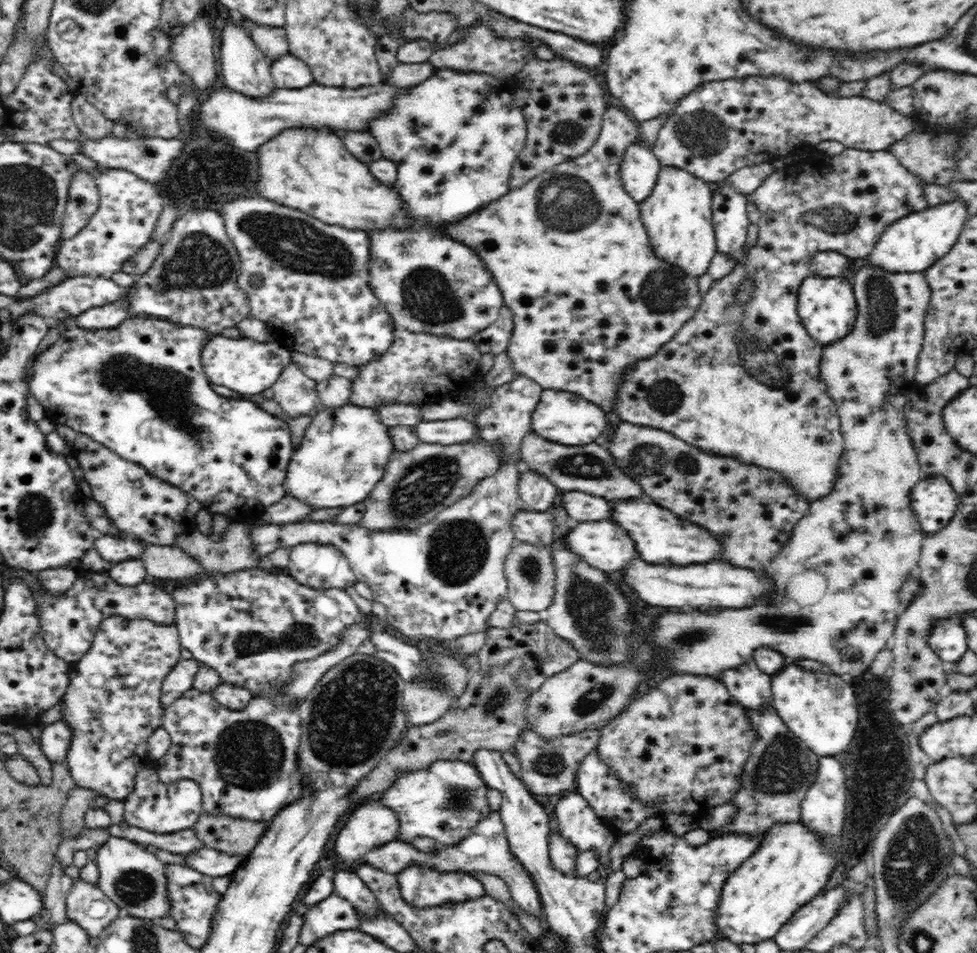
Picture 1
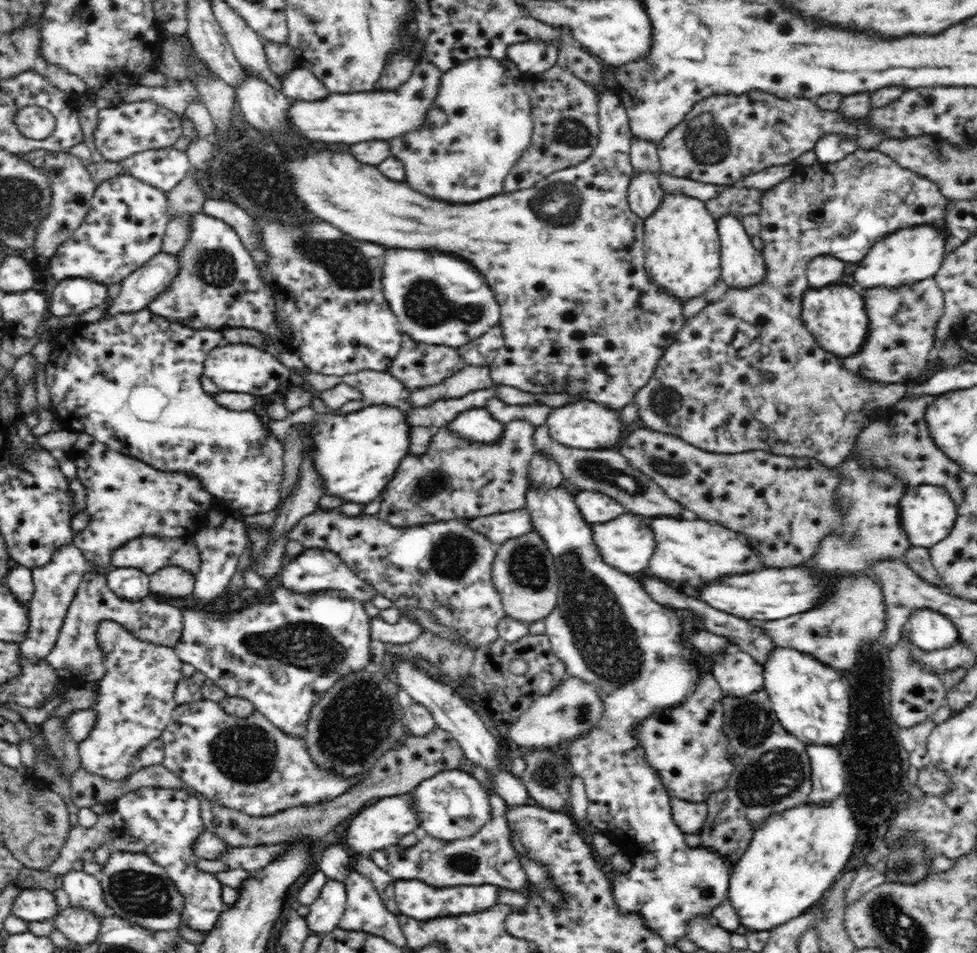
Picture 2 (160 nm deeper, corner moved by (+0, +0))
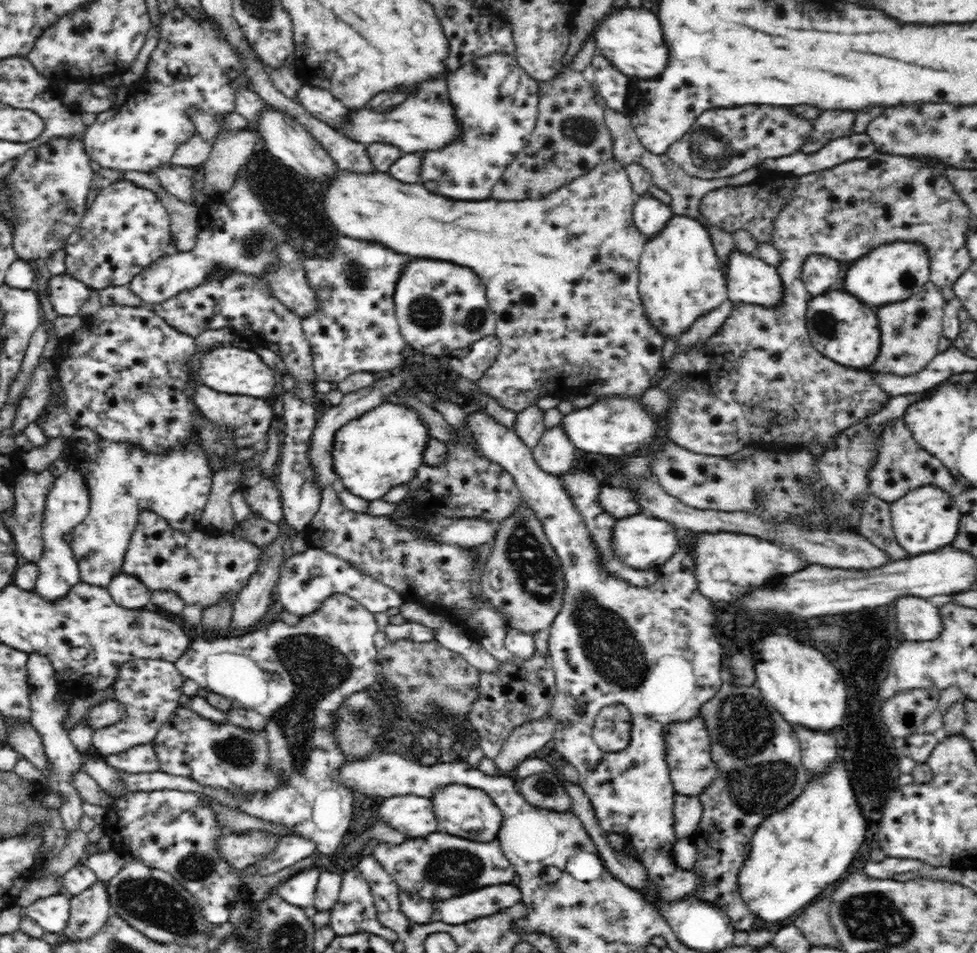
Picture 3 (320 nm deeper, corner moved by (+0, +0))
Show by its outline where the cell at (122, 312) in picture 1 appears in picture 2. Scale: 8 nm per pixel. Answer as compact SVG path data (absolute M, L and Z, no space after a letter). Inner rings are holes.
M160 251L121 282L121 292L107 308L107 314L128 313L148 309L149 304L158 298L160 293L168 289L168 286L172 284L178 273L179 260L177 260L176 255Z

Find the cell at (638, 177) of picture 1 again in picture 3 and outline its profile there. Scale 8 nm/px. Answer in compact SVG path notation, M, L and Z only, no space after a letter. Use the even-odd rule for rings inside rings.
M650 194L636 197L633 206L633 221L648 241L664 228L672 218L672 214L669 205L665 205Z

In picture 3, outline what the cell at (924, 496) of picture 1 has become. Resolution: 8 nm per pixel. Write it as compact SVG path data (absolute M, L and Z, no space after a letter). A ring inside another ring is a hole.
M926 485L908 491L902 498L891 502L889 509L894 538L910 556L934 552L951 544L959 530L960 511L951 496L938 486Z

